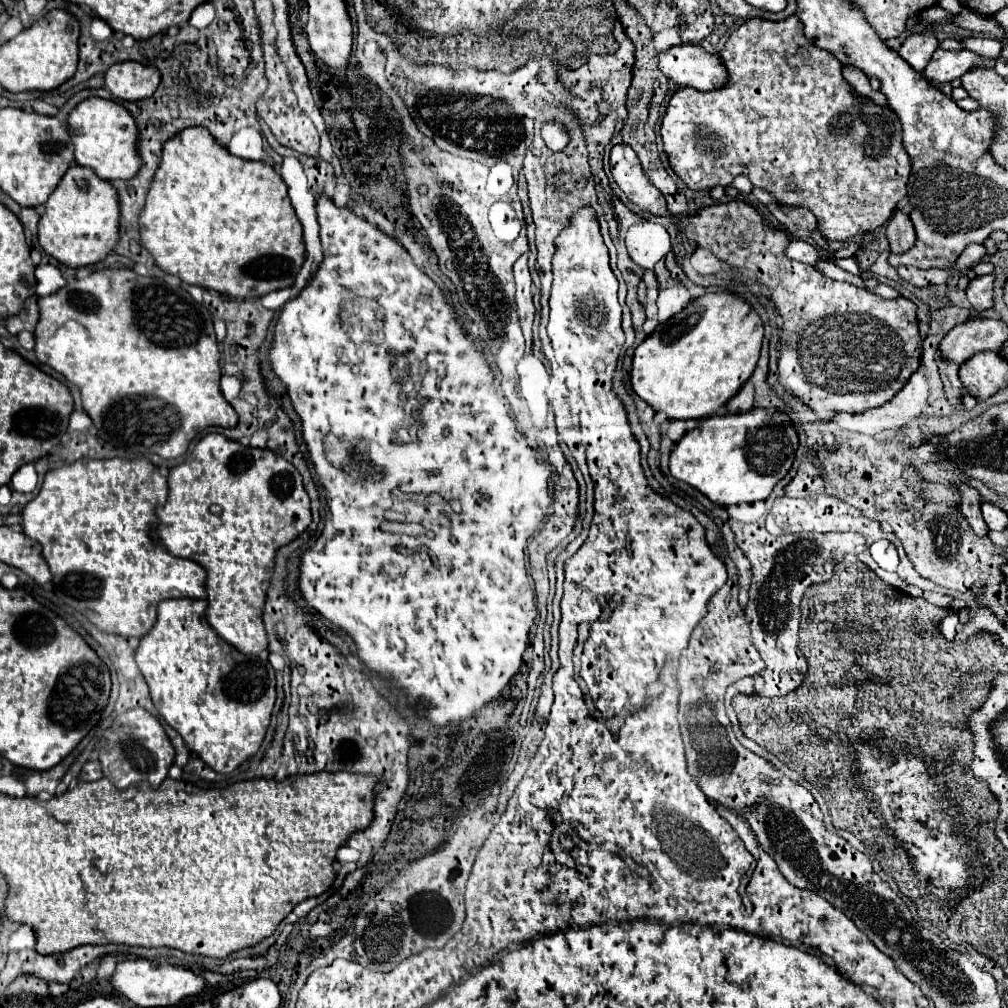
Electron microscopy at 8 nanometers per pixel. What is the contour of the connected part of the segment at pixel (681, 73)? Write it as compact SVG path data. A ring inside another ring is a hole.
M694 44L672 46L658 54L658 68L676 86L692 86L696 90L712 90L728 78L718 56Z

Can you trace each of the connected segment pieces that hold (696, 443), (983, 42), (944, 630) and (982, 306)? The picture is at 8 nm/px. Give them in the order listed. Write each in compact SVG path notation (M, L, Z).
M752 408L746 414L724 414L702 420L686 432L686 436L674 446L670 454L670 474L688 486L702 492L718 506L732 504L752 504L758 500L766 500L778 480L786 476L792 466L794 452L798 448L798 436L792 428L792 422L786 414L776 408Z
M968 37L960 40L963 48L972 50L984 57L996 59L1002 51L1002 43L997 39Z
M950 612L948 616L944 616L938 626L940 626L940 634L942 634L946 640L948 640L948 638L954 638L954 636L956 636L956 626L958 626L958 612Z
M994 274L970 280L966 296L968 296L968 300L970 300L970 304L976 312L990 310L994 306L994 302L992 302L992 294L994 294L992 292L992 282L994 282Z

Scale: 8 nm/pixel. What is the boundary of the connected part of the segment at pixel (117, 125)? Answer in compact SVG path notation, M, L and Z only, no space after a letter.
M86 98L68 114L66 126L72 136L74 162L78 166L92 168L102 180L132 178L136 174L140 166L140 160L136 160L136 124L122 104L104 98Z

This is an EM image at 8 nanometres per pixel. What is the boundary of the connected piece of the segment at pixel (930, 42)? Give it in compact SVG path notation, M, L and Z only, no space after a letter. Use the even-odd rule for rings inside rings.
M914 34L910 38L904 40L904 44L900 46L898 54L918 72L922 72L926 68L926 64L930 62L934 50L938 48L938 40L934 36L928 34Z

